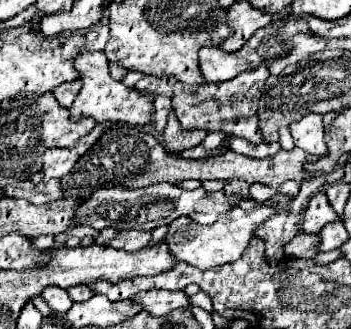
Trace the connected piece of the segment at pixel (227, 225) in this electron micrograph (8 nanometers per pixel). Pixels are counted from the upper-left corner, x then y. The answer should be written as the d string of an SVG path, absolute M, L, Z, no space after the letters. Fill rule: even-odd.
M276 195L276 197L268 199L266 203L262 203L260 207L256 207L254 211L242 211L240 207L236 207L230 213L220 215L220 219L214 225L200 225L188 217L180 217L168 225L164 243L172 251L174 259L190 263L198 269L210 269L210 267L218 267L224 263L232 263L242 257L244 249L248 247L250 239L254 237L254 229L258 229L270 215L288 207L290 201L292 201L292 197L288 197L288 195ZM270 203L276 203L278 207L270 207Z

